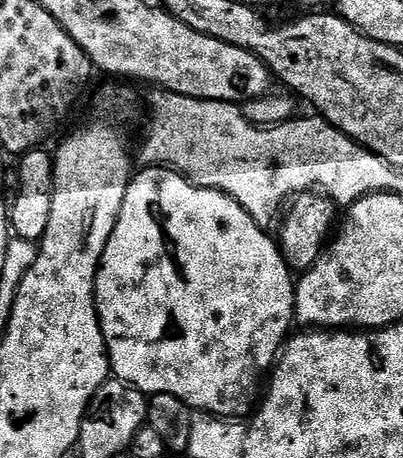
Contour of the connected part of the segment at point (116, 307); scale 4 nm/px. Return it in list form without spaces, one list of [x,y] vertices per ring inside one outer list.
[[[159,165],[137,170],[128,184],[116,228],[114,233],[110,233],[110,241],[106,241],[100,268],[96,270],[96,315],[100,319],[100,332],[108,350],[111,374],[123,383],[137,387],[145,397],[170,393],[196,413],[220,415],[233,421],[251,416],[257,406],[262,384],[275,368],[296,317],[294,272],[284,259],[284,252],[280,250],[277,240],[273,236],[271,239],[268,234],[265,228],[258,226],[254,217],[250,217],[250,213],[246,213],[246,209],[242,209],[242,205],[238,205],[238,201],[234,201],[226,193],[200,187],[184,178],[180,172]]]

